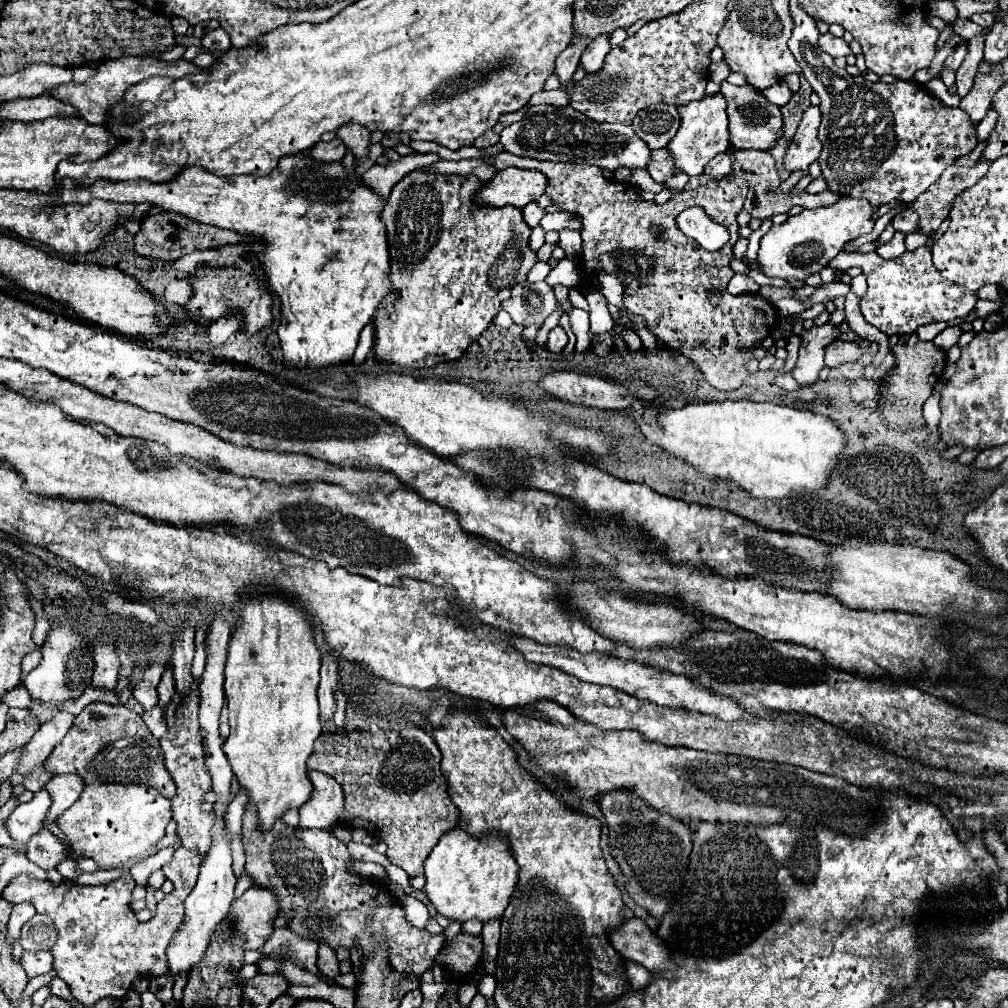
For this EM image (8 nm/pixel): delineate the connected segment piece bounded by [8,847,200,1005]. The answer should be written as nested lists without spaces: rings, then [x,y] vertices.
[[[184,847],[176,851],[176,887],[160,901],[156,915],[148,923],[140,923],[130,909],[130,873],[124,873],[118,881],[96,887],[72,881],[54,885],[52,881],[42,881],[34,875],[18,875],[8,885],[8,899],[12,903],[30,901],[38,913],[48,915],[54,921],[58,929],[58,941],[52,947],[54,969],[80,1003],[94,1005],[104,997],[124,999],[136,977],[148,973],[164,975],[168,971],[164,951],[180,929],[180,921],[184,919],[184,899],[196,885],[198,867],[200,857],[196,851]]]

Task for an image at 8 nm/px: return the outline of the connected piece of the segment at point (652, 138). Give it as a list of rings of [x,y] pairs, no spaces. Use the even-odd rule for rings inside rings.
[[[666,103],[642,109],[632,121],[632,129],[636,131],[636,135],[644,139],[644,143],[648,143],[652,151],[666,147],[670,139],[676,135],[678,127],[680,127],[678,109]]]

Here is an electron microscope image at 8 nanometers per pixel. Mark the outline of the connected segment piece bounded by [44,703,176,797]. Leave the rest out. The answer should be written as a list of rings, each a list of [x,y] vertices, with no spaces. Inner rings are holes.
[[[90,703],[74,717],[74,727],[80,731],[68,731],[68,735],[56,745],[44,767],[52,775],[78,773],[86,785],[92,783],[142,783],[158,789],[164,797],[176,793],[174,781],[164,767],[164,755],[160,743],[146,729],[140,715],[128,711],[124,705]]]

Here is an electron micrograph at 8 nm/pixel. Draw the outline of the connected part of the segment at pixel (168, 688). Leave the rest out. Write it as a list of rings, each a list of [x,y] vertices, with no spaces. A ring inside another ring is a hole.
[[[166,669],[162,675],[162,681],[158,685],[158,705],[160,709],[166,709],[172,703],[176,689],[174,689],[174,677],[172,677],[172,669]]]

